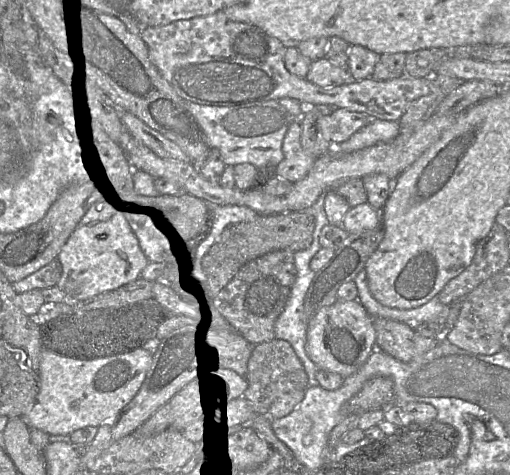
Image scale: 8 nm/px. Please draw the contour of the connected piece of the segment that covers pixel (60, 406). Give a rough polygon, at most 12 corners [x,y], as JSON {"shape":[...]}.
{"shape":[[142,348],[102,358],[42,349],[23,419],[48,435],[111,422],[138,393]]}

